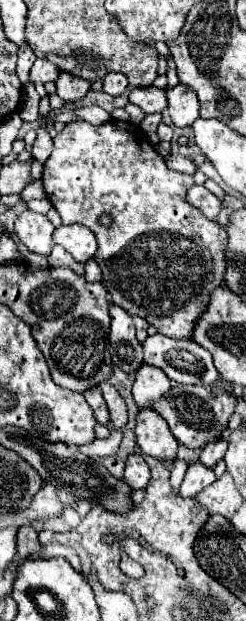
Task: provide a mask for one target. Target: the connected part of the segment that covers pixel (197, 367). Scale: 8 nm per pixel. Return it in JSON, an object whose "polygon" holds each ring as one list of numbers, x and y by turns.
{"polygon":[[155,333,155,335,149,335,143,341,143,353,145,353,145,363,147,365,163,369,165,375,175,383,213,385,217,381,217,377,219,377,219,373,217,373,217,369,213,365,211,353,207,349,203,349,201,345,193,343,193,341,177,341,177,339,171,339,167,335]]}

